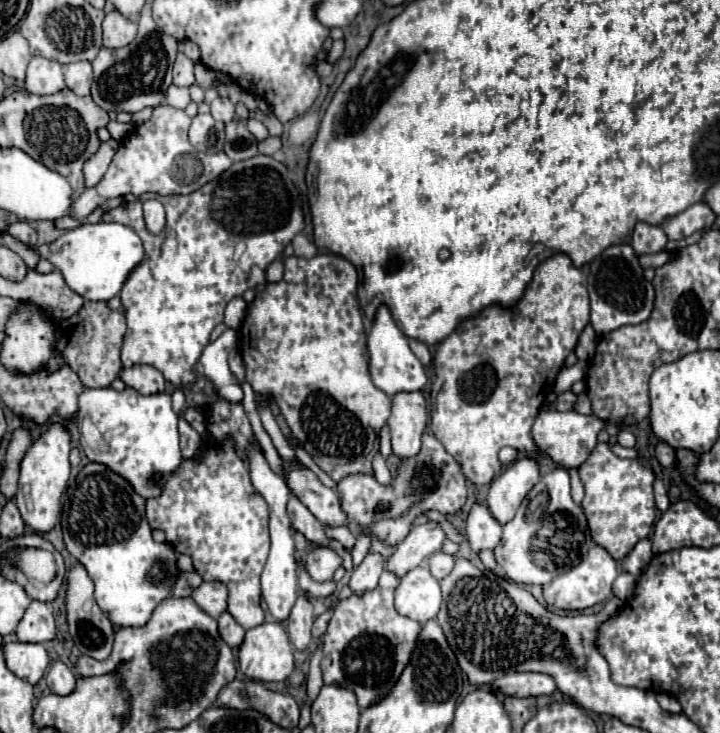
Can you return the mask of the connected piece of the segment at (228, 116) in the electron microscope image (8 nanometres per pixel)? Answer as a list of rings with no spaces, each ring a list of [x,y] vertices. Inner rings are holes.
[[[217,97],[211,103],[211,115],[223,123],[229,123],[235,119],[235,105],[227,97]]]

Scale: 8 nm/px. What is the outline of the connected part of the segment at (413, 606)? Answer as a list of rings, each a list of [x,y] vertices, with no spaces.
[[[425,565],[411,569],[395,591],[395,609],[421,625],[435,619],[441,607],[441,587],[439,581],[427,571]]]

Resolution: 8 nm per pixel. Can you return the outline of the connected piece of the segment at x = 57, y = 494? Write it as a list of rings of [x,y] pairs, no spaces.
[[[49,425],[41,437],[27,449],[21,461],[21,477],[19,477],[19,491],[15,495],[19,513],[29,529],[35,533],[47,533],[55,527],[61,515],[61,495],[68,488],[69,480],[69,433],[63,425]]]

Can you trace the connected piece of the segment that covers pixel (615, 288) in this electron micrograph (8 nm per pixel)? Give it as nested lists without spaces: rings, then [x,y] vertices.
[[[631,245],[607,247],[589,265],[589,299],[591,299],[591,325],[597,335],[611,333],[621,325],[637,325],[649,319],[655,305],[655,293],[653,285],[645,279],[643,267],[639,265],[639,257]]]

